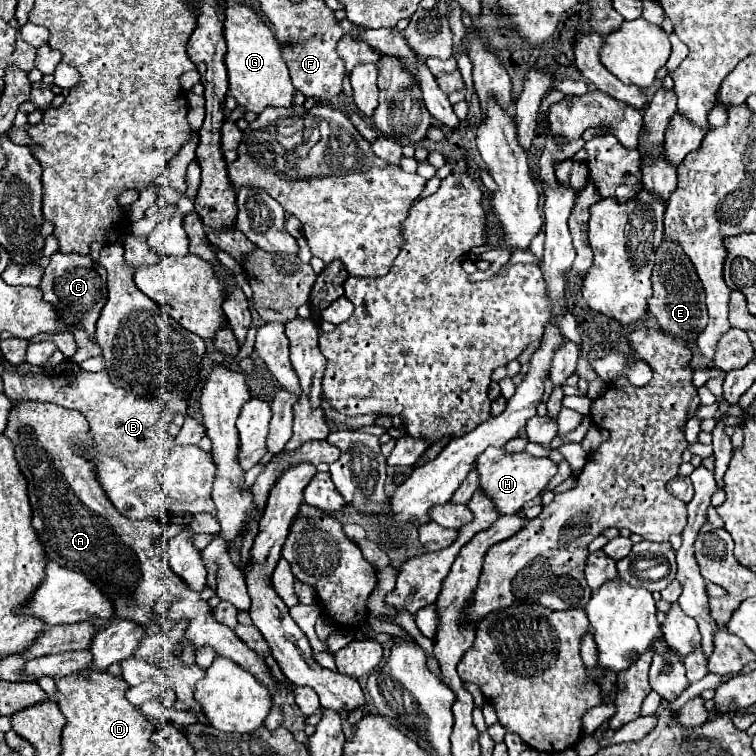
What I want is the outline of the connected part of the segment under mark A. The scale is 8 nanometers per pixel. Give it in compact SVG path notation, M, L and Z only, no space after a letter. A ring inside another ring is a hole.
M12 402L8 428L4 434L12 440L16 462L28 482L32 526L46 550L46 556L64 568L88 574L86 578L94 582L112 602L116 610L114 616L136 622L138 626L146 628L148 634L168 632L178 624L178 620L188 620L184 636L176 646L176 656L182 656L186 646L192 646L194 652L210 646L216 656L230 658L232 662L240 664L258 682L262 682L272 696L272 710L266 716L264 726L268 730L284 726L292 732L296 742L306 742L306 716L296 706L294 688L286 682L278 682L268 664L252 648L248 648L232 628L220 624L214 618L210 604L172 572L166 560L166 544L160 540L164 534L160 520L130 520L110 502L98 480L96 464L86 458L86 452L94 440L84 414L60 408L54 402ZM164 592L174 594L176 600L170 608L170 620L166 624L158 624L154 606Z

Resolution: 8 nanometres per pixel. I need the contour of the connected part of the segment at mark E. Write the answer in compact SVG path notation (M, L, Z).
M662 240L660 250L656 250L656 266L652 270L654 294L648 298L648 312L658 320L664 332L692 344L708 324L708 312L704 304L704 288L694 272L692 262L672 240Z

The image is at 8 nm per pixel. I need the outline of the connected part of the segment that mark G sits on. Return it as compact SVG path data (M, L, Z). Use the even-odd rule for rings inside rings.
M228 2L224 38L228 44L224 58L228 70L228 94L238 102L238 106L244 106L256 114L266 106L290 108L296 90L280 56L280 46L274 38L274 32L266 26L266 22L250 6L236 6L234 2Z

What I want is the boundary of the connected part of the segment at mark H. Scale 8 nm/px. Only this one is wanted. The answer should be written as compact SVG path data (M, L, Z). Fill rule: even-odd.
M488 448L480 458L476 460L476 472L480 490L494 502L496 510L500 514L514 514L518 512L528 500L536 498L540 490L548 486L552 476L556 474L558 466L550 458L534 458L526 452L508 454L502 448Z

